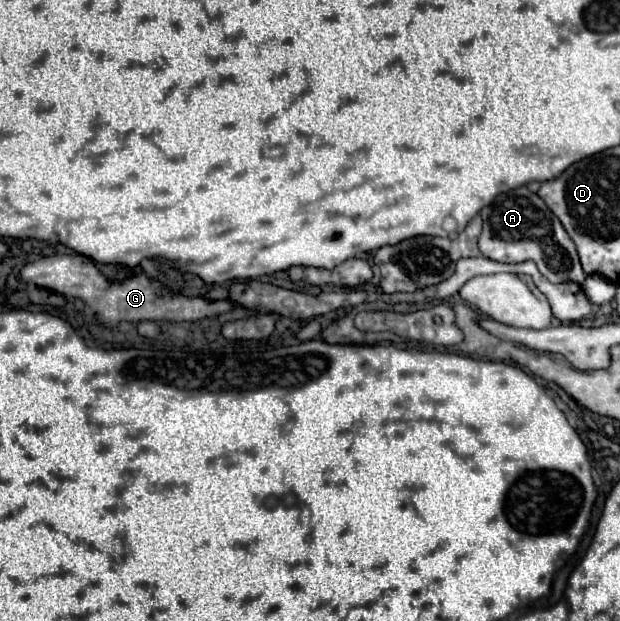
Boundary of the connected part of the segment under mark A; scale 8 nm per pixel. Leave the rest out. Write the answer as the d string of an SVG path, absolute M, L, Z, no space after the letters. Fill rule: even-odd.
M517 187L505 195L499 195L489 207L481 211L483 233L479 237L479 249L487 259L499 263L521 263L533 259L539 271L553 283L563 281L585 281L585 271L581 269L575 243L559 223L559 219L551 213L551 209L543 203L543 199L531 193L527 187Z

